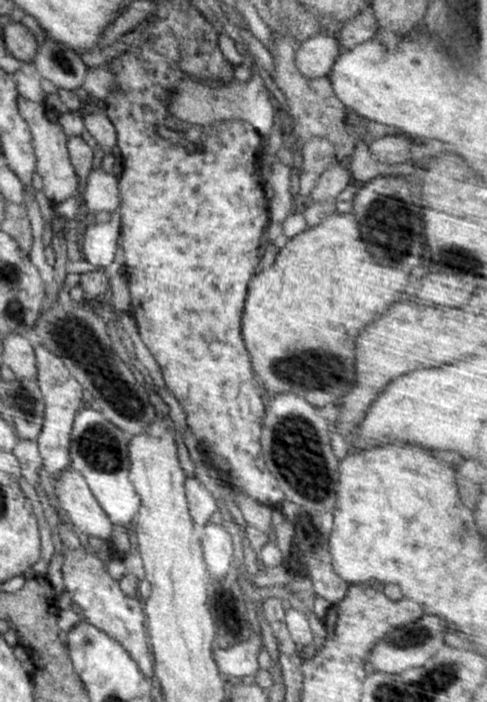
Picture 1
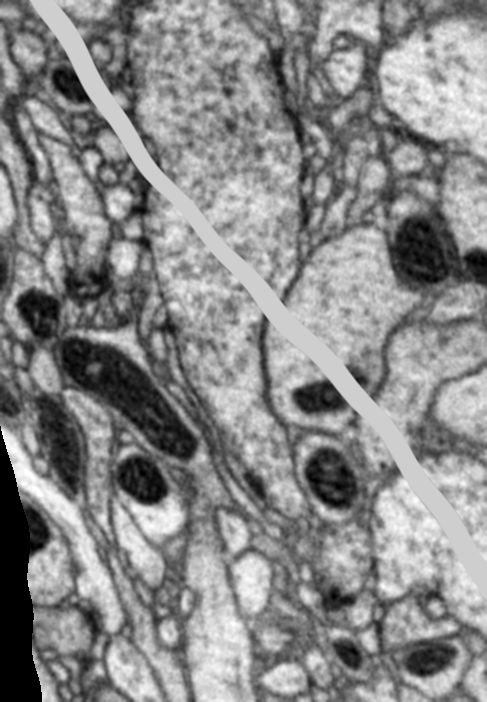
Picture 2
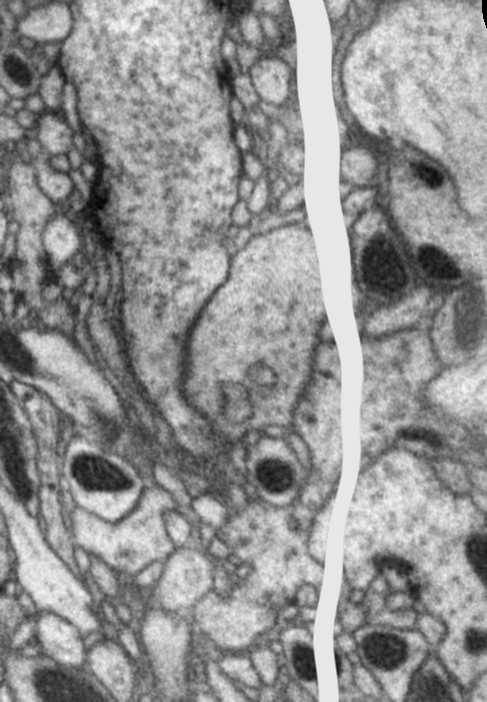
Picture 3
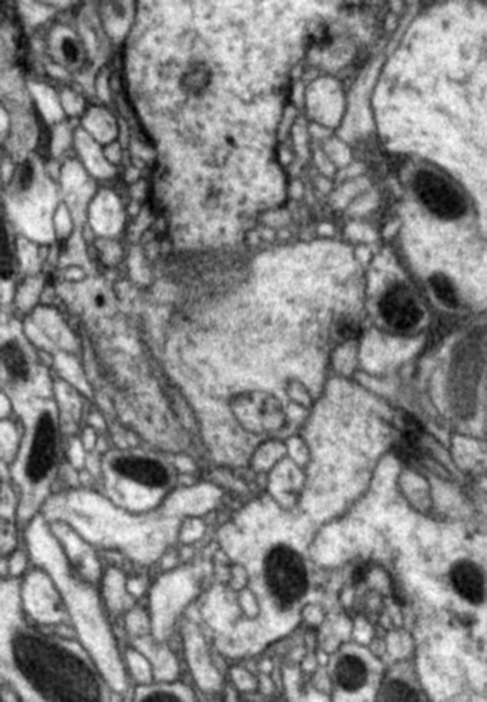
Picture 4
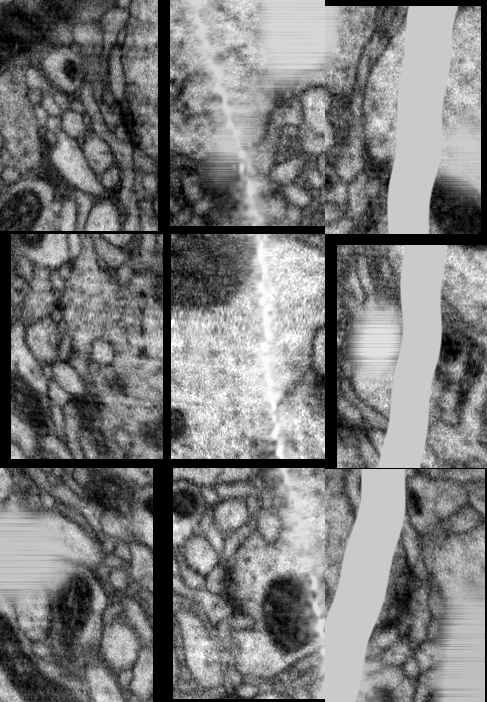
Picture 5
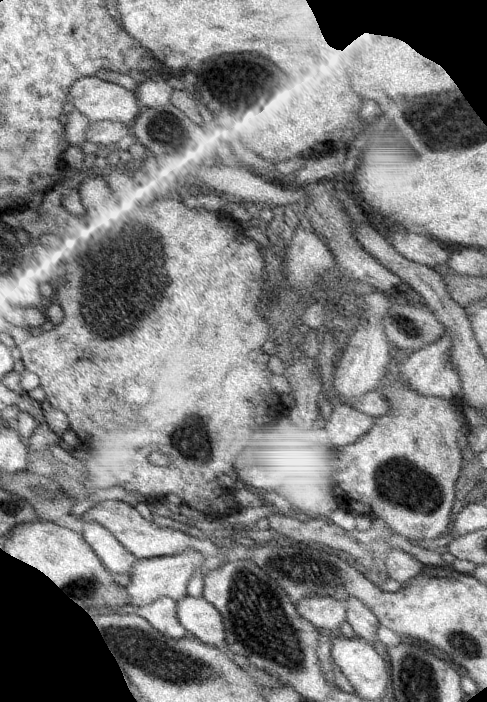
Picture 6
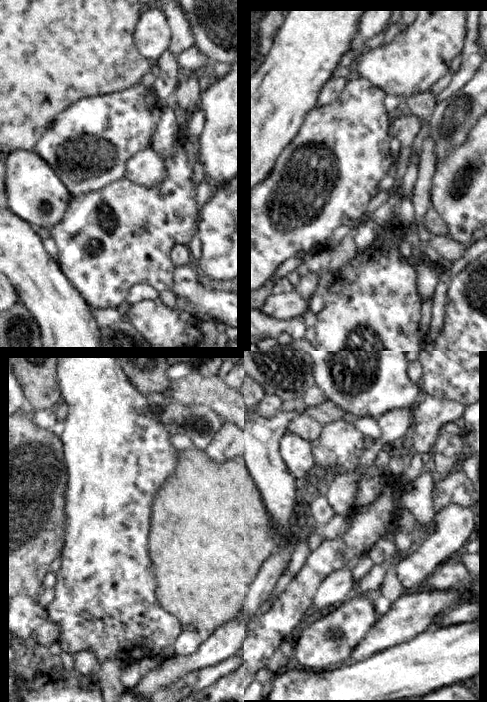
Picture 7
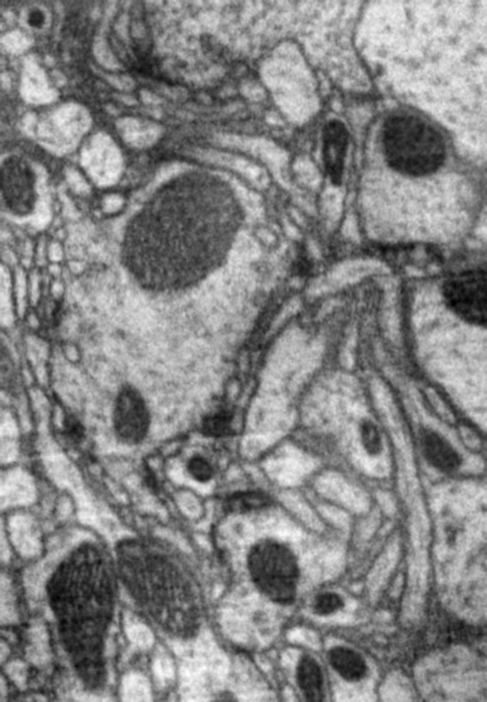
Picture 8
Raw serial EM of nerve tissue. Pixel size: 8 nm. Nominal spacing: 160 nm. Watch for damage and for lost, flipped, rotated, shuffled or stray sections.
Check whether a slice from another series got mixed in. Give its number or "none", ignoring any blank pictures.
7

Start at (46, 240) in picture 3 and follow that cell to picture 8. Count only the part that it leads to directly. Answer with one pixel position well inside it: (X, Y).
(102, 159)

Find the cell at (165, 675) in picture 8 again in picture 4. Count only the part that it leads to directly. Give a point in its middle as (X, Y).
(168, 596)

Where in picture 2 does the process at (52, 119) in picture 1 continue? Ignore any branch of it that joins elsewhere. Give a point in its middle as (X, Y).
(85, 217)

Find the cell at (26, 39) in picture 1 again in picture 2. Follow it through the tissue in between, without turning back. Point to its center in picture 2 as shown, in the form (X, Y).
(27, 49)

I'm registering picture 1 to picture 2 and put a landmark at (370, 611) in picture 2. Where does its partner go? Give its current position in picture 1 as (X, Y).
(329, 593)

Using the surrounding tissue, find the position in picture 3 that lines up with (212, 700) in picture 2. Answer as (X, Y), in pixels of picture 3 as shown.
(160, 688)

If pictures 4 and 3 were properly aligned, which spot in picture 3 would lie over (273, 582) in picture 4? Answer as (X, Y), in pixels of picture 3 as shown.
(270, 572)

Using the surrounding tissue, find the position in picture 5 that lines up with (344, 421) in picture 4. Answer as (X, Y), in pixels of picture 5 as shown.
(349, 442)

